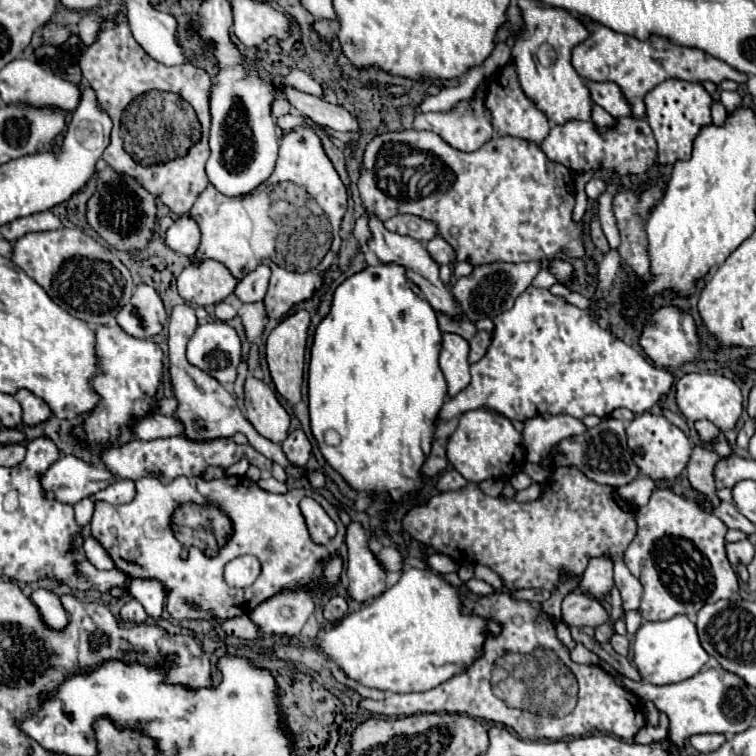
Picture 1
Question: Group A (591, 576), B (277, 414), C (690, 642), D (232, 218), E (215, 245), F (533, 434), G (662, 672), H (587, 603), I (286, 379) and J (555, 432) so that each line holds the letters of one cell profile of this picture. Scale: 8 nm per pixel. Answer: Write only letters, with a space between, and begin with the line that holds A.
A
B
C G
D E
F J
H
I

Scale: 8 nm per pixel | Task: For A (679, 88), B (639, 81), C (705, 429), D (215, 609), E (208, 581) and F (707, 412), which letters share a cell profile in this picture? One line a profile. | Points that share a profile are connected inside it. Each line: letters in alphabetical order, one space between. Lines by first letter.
A
B
C
D E
F

